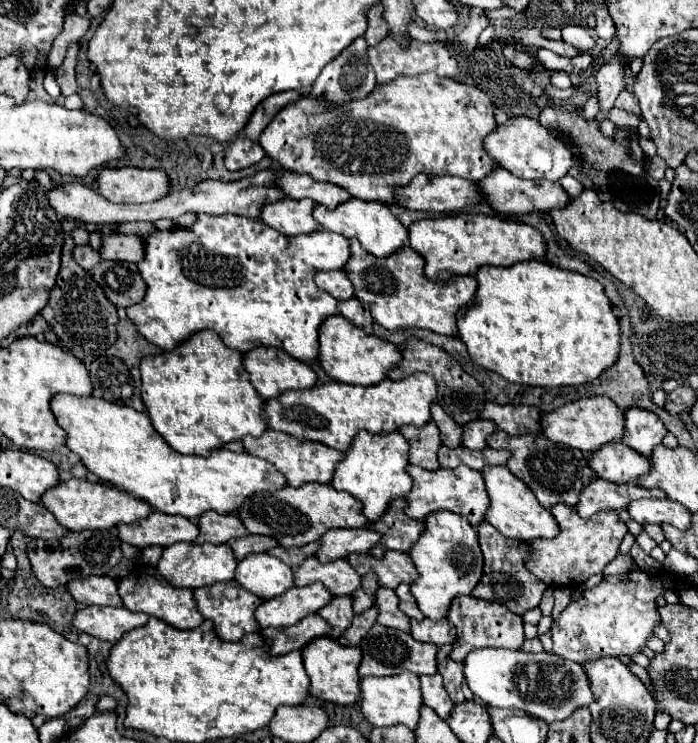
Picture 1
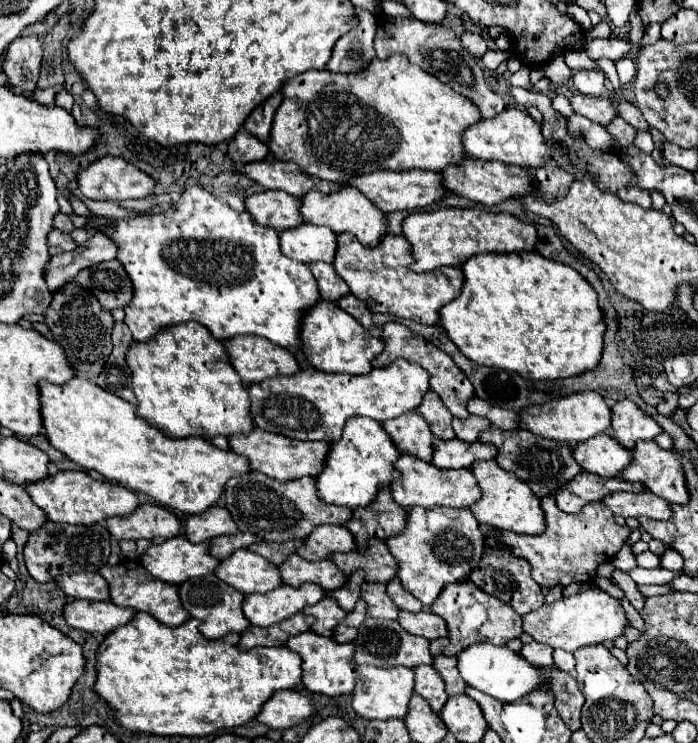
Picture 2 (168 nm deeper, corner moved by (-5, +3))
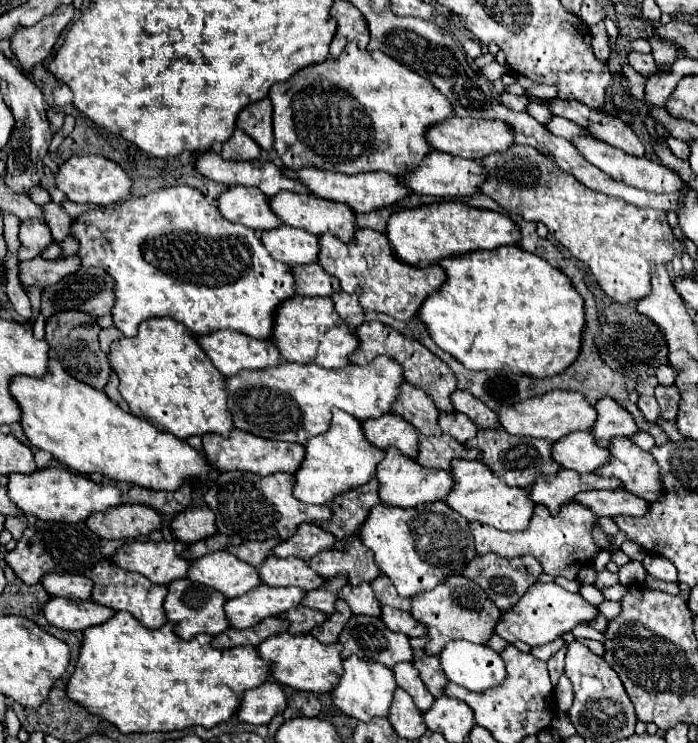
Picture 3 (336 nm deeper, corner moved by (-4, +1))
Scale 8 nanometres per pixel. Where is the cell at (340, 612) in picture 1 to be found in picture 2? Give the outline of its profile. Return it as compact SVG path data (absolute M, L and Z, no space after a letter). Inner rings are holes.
M324 596L318 604L314 604L310 608L304 608L302 612L316 618L316 622L312 626L312 632L316 632L320 636L332 636L334 626L338 626L346 616L346 612L328 596Z

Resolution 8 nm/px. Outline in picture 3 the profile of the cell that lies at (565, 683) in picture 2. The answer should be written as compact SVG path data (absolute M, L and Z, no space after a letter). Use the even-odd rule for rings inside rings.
M565 646L547 662L547 666L549 666L549 674L551 674L551 682L553 682L553 686L557 686L557 682L559 682L559 678L563 676L563 658L565 658Z

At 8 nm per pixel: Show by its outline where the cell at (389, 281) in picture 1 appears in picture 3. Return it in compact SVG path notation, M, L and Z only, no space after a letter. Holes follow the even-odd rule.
M359 228L357 242L341 242L333 234L321 234L321 258L319 264L327 274L341 282L341 290L347 294L359 292L359 304L363 310L375 310L389 314L397 320L411 320L417 316L417 306L425 302L427 296L441 290L445 284L445 270L439 264L427 268L415 268L399 260L385 234Z

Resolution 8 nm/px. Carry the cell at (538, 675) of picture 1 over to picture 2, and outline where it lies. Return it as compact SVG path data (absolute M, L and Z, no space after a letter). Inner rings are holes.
M486 642L484 644L472 644L470 648L464 648L456 656L456 660L458 660L456 668L468 686L478 688L480 692L490 694L502 702L516 702L522 696L526 696L528 692L536 690L538 686L544 686L546 682L550 682L552 670L554 670L554 666L548 666L548 668L530 666L530 662L526 658L514 654L506 646L492 646Z

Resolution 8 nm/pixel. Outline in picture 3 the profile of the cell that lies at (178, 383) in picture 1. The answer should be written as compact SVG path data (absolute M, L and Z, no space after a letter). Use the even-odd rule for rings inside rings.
M149 318L139 326L135 338L121 338L113 342L111 348L111 366L119 374L121 396L129 404L131 412L137 418L149 420L161 432L169 432L181 440L187 440L193 434L221 434L229 436L233 426L233 416L227 410L227 382L225 376L213 366L209 356L201 350L195 334L189 332L181 322L173 318Z

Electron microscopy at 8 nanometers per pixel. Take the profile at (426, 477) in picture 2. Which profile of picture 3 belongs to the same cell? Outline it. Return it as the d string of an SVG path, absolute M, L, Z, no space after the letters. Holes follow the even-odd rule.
M387 448L387 456L377 466L377 480L379 480L379 498L389 506L401 506L401 508L415 508L419 504L429 502L443 502L449 492L453 490L453 476L447 470L425 470L419 462L413 458L407 458L397 448Z

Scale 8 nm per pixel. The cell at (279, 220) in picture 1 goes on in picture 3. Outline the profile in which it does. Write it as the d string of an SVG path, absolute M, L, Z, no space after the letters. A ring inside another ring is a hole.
M231 186L227 192L219 196L219 210L223 218L229 222L243 224L247 228L253 228L257 232L279 228L283 222L273 214L269 206L269 198L257 190L247 186Z

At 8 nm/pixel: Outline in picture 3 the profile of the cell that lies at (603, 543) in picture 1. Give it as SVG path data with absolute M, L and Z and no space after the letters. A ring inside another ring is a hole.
M569 502L567 506L561 506L557 516L551 516L545 506L537 504L533 518L529 522L529 528L523 532L501 532L497 528L491 528L479 522L473 522L469 528L471 528L471 534L475 536L477 554L495 552L495 554L501 554L503 558L517 558L517 556L531 554L541 562L543 574L549 574L549 576L571 578L571 566L581 570L583 566L591 564L593 558L601 552L601 548L595 544L591 536L595 528L601 530L597 516L589 508L579 506L577 502Z

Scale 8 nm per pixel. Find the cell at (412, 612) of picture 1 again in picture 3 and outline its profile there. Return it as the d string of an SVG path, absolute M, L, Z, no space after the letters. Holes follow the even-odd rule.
M381 574L379 578L375 578L371 582L371 588L377 596L377 600L381 604L387 604L387 606L393 606L393 608L399 608L399 610L405 610L409 612L411 610L411 600L409 598L401 598L393 586L393 582L389 578L385 578L385 574Z

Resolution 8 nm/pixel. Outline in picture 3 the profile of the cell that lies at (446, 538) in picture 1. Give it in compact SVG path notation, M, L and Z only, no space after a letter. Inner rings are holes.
M431 502L429 506L417 506L417 508L395 508L379 504L369 514L369 520L361 526L359 534L363 544L375 552L375 560L379 562L383 574L391 578L397 592L405 598L429 592L453 574L463 574L465 566L477 556L469 522L461 514L451 510L445 502Z

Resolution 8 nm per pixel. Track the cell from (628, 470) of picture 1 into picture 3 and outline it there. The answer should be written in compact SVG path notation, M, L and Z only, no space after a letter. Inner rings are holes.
M577 432L553 444L553 458L557 458L561 468L589 474L609 462L609 450L601 448L591 432Z

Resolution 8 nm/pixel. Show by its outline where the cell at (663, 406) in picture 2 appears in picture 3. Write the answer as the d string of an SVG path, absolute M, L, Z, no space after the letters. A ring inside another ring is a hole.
M641 396L637 406L639 406L639 410L643 412L643 416L649 422L657 422L657 418L659 418L659 404L657 404L655 396Z

